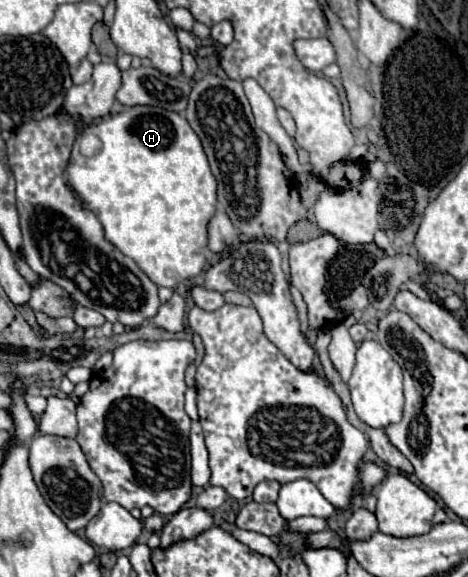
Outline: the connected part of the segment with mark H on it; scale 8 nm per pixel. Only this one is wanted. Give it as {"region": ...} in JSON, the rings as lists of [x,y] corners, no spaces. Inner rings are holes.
{"region":[[[131,106],[119,114],[107,116],[83,134],[95,134],[101,140],[101,150],[85,158],[75,142],[71,160],[67,164],[67,182],[79,196],[83,208],[89,208],[103,224],[105,238],[157,284],[175,288],[199,276],[205,268],[207,248],[207,222],[217,206],[217,182],[209,170],[199,136],[189,122],[177,112],[157,106]]]}

